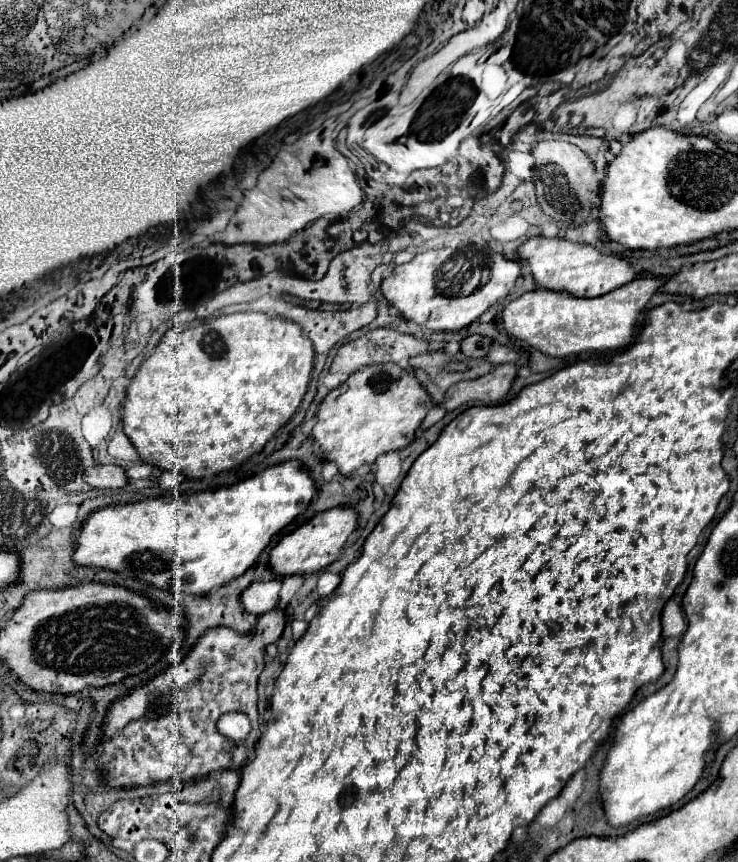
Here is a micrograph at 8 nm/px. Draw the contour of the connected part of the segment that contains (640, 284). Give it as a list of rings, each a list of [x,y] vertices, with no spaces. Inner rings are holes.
[[[647,275],[599,297],[575,297],[565,291],[537,289],[511,301],[503,311],[501,323],[507,333],[525,341],[525,345],[553,357],[565,357],[581,351],[605,353],[623,349],[633,337],[639,313],[667,279],[669,277]]]

